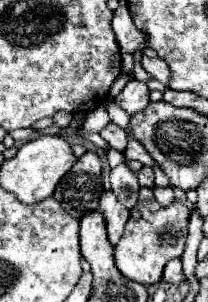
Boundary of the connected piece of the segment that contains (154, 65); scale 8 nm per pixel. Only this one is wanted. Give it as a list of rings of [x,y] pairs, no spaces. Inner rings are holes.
[[[142,54],[140,64],[150,76],[154,76],[164,86],[168,86],[168,66],[166,66],[166,62],[162,58],[146,58],[146,54]]]

